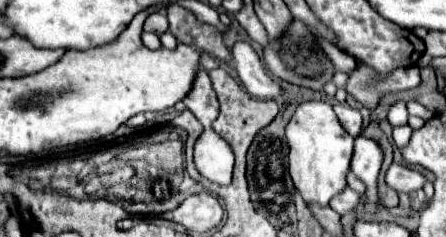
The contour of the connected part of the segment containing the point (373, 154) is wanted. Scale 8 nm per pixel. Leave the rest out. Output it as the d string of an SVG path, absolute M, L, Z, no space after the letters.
M357 136L353 160L351 160L351 172L367 184L365 204L367 204L369 212L375 212L379 202L381 202L379 196L377 196L377 176L379 176L381 164L383 164L381 146L367 136Z

